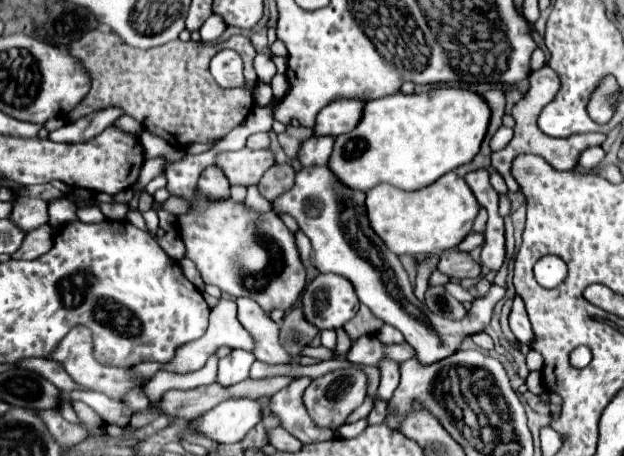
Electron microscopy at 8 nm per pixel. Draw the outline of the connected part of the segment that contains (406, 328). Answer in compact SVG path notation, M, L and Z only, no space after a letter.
M312 166L302 168L296 174L296 184L274 200L274 210L276 214L286 212L296 218L300 230L312 242L314 266L320 272L332 272L348 278L360 302L366 304L380 320L398 328L406 342L416 350L416 358L420 362L436 362L438 358L446 358L446 354L454 354L466 336L482 332L490 324L494 306L504 298L506 290L492 284L484 296L474 298L466 318L460 322L440 322L440 316L430 312L424 302L414 296L408 274L404 272L398 256L390 254L374 230L370 230L364 198L364 194L346 190L346 186L342 186L326 166Z

